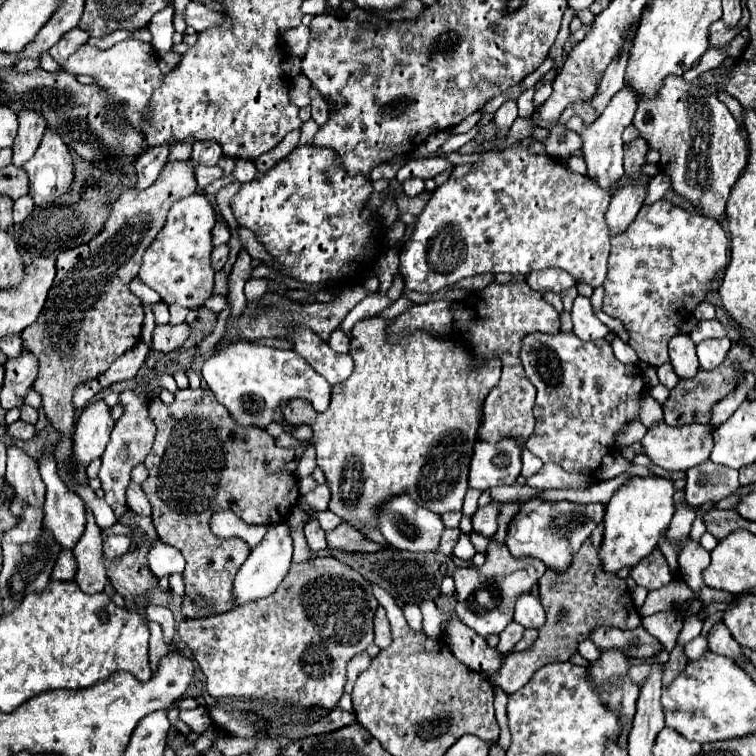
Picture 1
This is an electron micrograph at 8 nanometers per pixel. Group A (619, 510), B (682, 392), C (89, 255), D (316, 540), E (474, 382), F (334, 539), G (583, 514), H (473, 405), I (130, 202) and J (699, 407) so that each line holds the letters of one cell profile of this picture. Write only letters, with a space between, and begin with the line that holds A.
A
B J
C I
D
E H
F
G

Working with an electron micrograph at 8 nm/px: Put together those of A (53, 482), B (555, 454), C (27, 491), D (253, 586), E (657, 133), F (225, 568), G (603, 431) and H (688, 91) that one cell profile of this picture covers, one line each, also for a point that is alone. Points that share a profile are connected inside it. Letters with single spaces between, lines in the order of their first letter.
A
B G
C
D
E H
F

